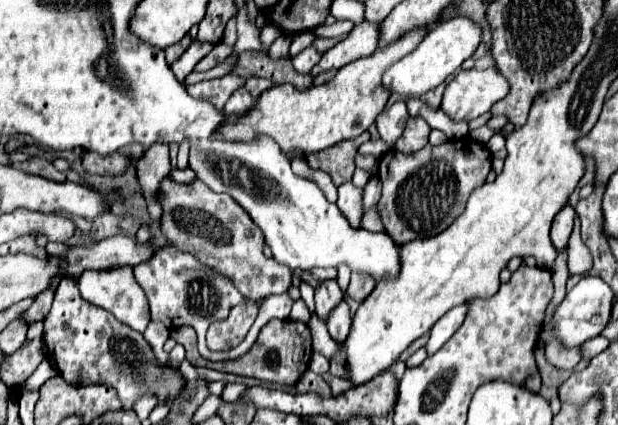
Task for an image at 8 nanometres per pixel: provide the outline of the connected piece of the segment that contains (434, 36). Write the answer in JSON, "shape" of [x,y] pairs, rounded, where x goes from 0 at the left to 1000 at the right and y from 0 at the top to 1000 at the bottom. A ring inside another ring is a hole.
{"shape":[[[756,40],[717,45],[704,54],[704,68],[694,68],[694,78],[684,87],[684,96],[675,106],[672,120],[665,120],[623,167],[620,205],[629,219],[684,224],[714,200],[727,176],[733,176],[736,162],[743,162],[746,148],[765,129],[775,96],[778,96],[778,68],[775,59],[762,54],[762,45]]]}

